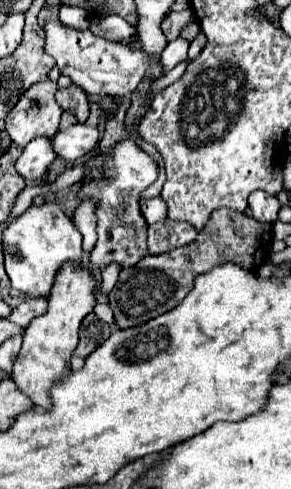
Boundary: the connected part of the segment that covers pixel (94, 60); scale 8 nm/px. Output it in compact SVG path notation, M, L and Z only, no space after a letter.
M46 18L44 22L44 52L50 54L56 60L56 66L64 76L72 80L72 84L80 86L86 94L110 94L110 96L128 96L144 78L158 80L164 70L160 66L160 60L152 62L148 54L128 48L122 42L112 42L106 38L100 38L92 34L90 30L74 30L64 26L60 20Z

